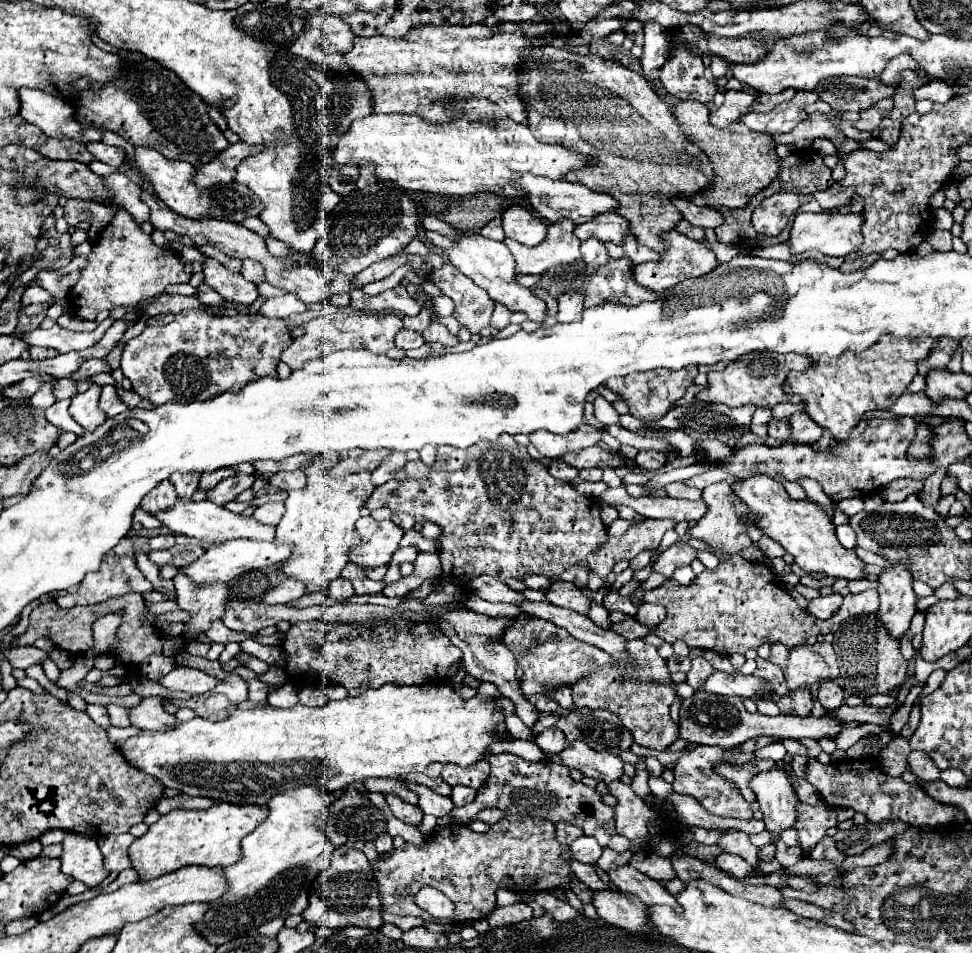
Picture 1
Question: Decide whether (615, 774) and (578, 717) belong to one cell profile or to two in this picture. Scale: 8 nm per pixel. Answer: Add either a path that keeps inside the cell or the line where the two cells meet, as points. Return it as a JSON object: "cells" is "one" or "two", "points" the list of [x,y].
{"cells":"two","points":[[568,743],[581,739],[584,740],[590,747],[593,747],[595,750],[607,751],[611,752],[611,754],[615,754],[615,756],[620,756]]}

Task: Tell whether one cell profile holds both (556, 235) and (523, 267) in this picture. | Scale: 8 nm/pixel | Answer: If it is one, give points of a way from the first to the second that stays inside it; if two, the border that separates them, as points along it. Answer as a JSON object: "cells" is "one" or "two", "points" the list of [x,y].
{"cells":"one","points":[[542,254]]}

